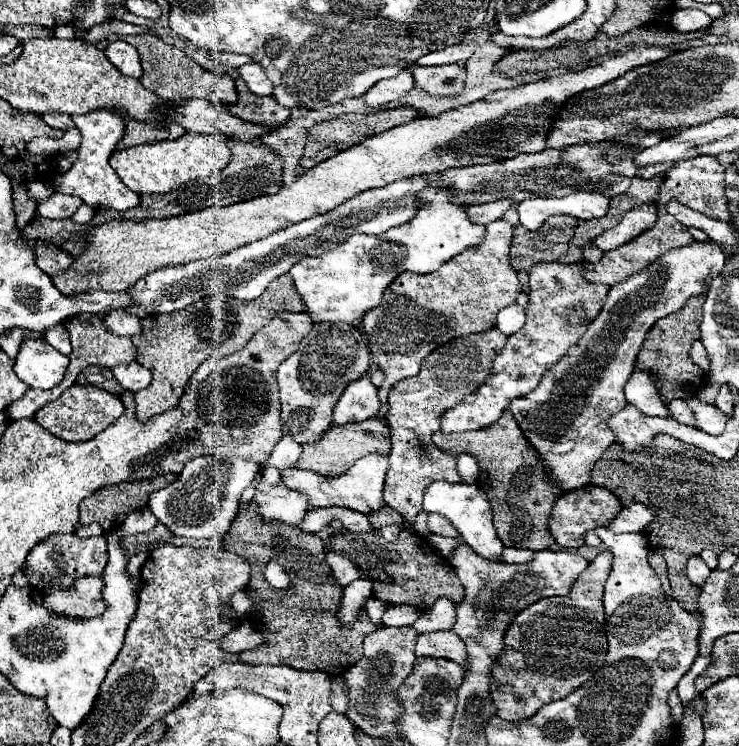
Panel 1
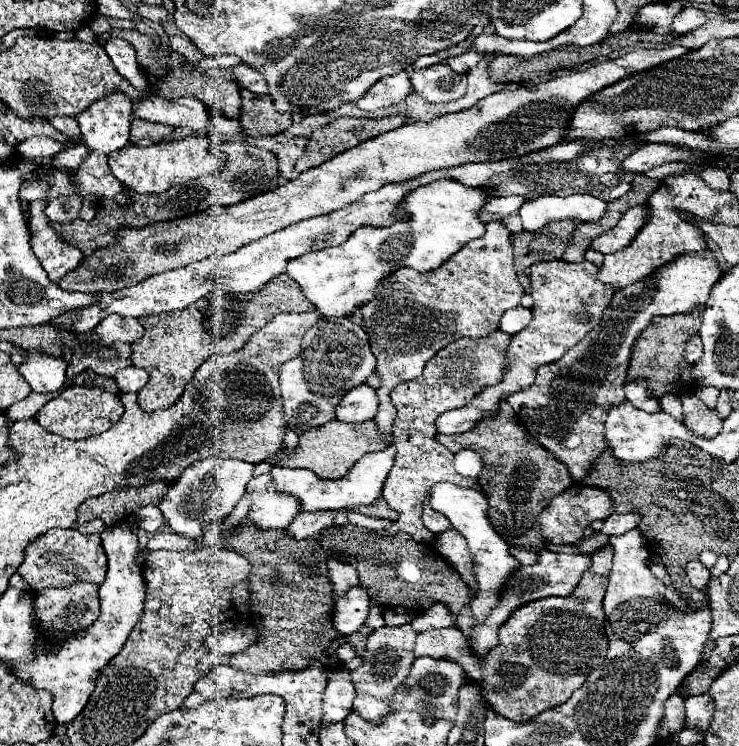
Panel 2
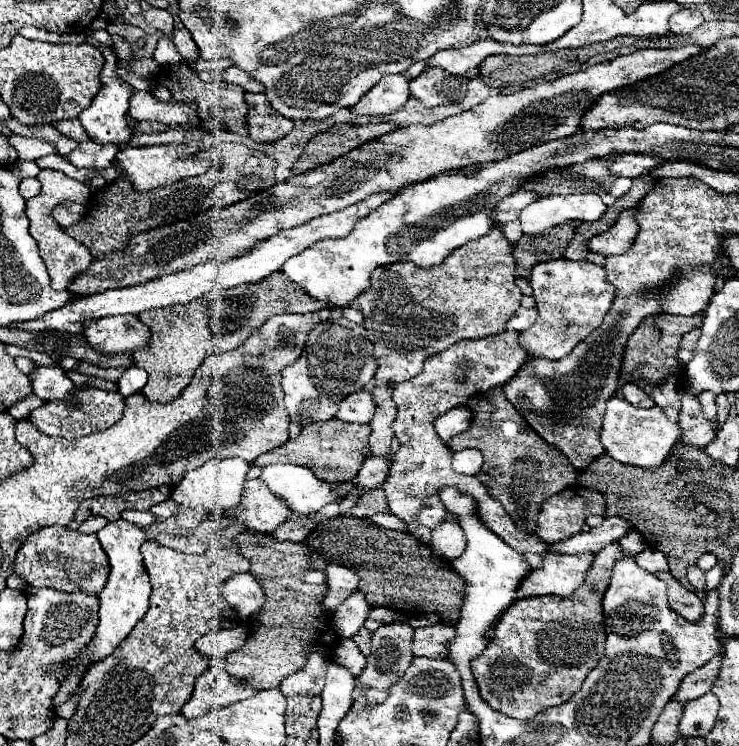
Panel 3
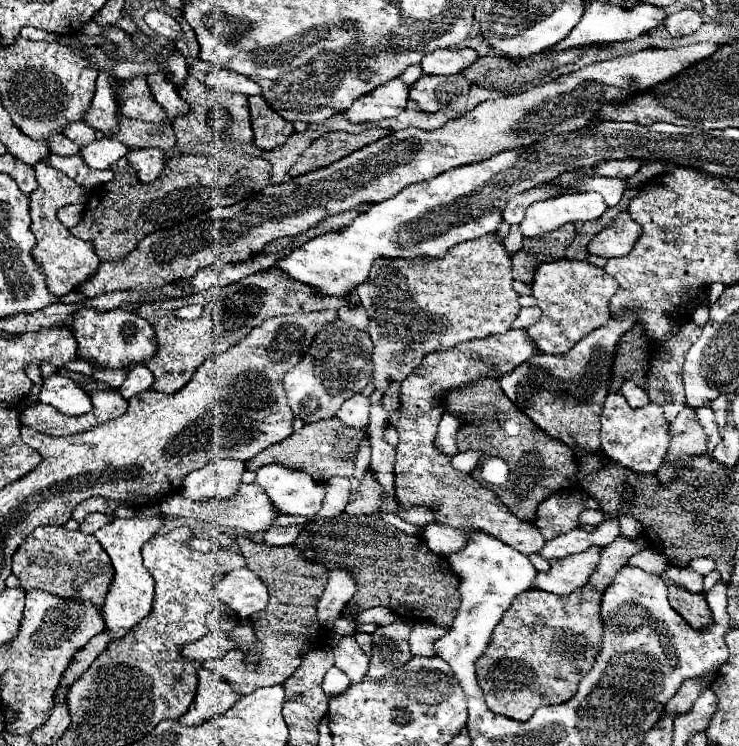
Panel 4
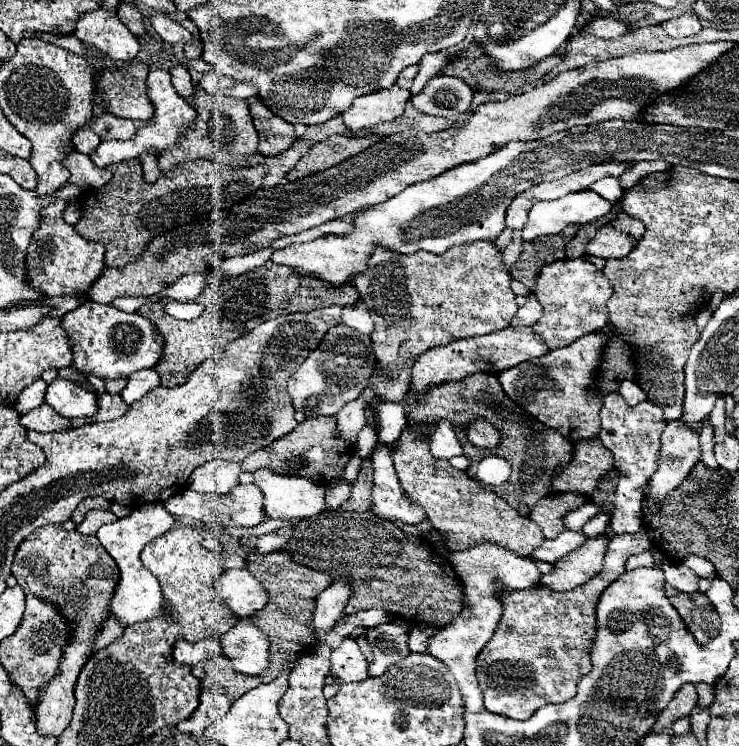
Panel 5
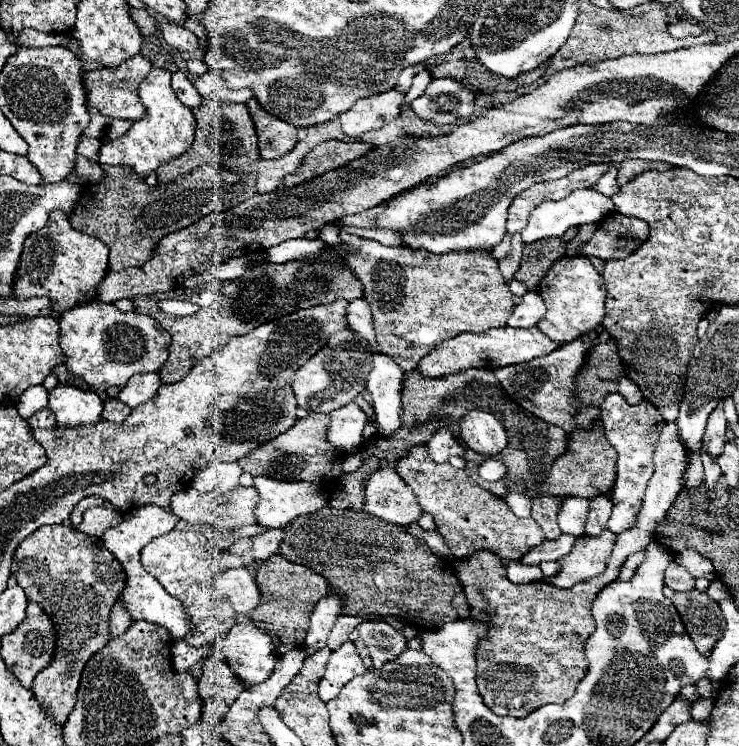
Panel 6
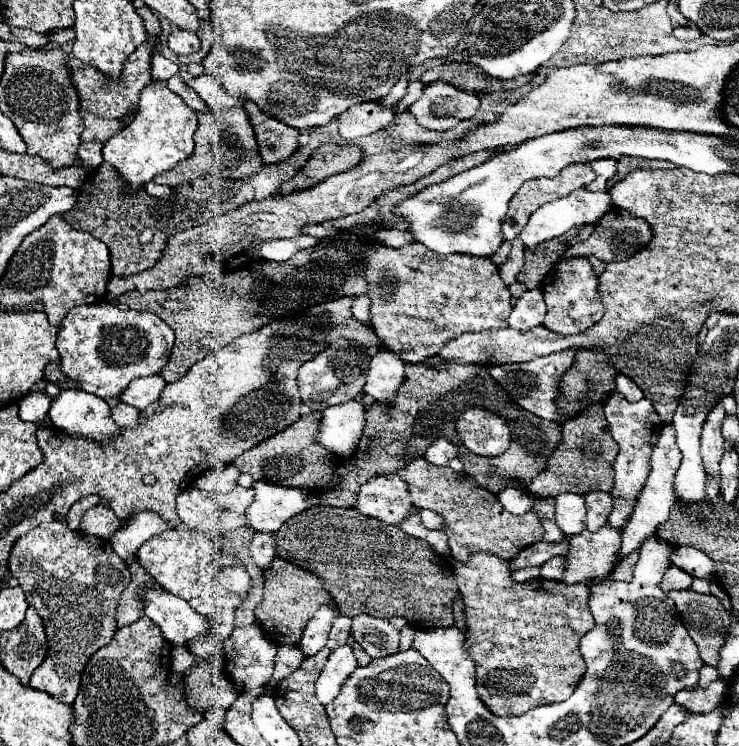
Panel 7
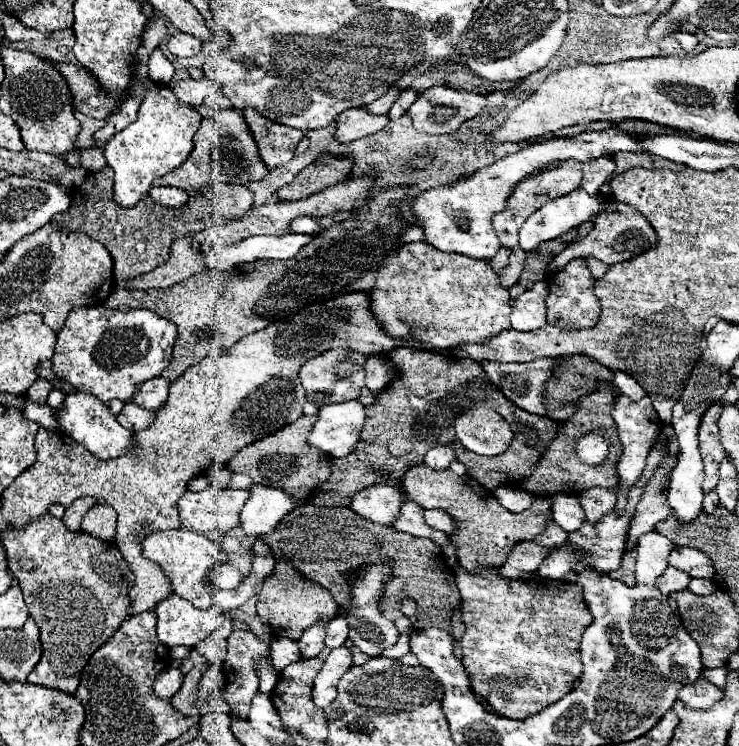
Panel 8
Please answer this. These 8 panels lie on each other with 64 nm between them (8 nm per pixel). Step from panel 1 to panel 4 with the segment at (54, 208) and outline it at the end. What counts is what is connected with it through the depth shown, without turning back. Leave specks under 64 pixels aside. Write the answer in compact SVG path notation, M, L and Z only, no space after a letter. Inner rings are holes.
M69 204L58 210L58 218L60 218L60 222L62 222L64 226L72 228L72 226L76 226L78 222L81 222L84 210L83 205Z

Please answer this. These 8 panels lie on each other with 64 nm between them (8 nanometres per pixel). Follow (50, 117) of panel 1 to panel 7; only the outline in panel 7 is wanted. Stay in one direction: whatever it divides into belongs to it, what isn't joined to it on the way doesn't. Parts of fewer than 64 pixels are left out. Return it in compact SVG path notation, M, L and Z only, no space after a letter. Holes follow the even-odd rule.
M84 142L78 148L78 158L82 166L96 170L104 160L102 160L102 144L100 142Z

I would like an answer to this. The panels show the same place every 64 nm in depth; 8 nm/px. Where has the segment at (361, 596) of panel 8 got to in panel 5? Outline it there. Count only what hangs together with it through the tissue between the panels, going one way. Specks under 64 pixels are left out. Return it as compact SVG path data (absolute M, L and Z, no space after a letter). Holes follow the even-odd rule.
M402 620L366 628L364 636L374 652L374 662L368 668L370 676L384 674L384 670L390 664L400 662L410 652L408 650L409 626Z

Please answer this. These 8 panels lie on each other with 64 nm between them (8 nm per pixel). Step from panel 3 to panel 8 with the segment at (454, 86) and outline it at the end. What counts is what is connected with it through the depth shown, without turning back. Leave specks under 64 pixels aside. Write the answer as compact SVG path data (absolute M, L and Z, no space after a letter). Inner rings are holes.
M430 88L418 96L418 100L410 106L408 116L412 118L414 130L424 134L454 134L466 120L478 116L486 108L486 98L472 92L460 92L452 88Z

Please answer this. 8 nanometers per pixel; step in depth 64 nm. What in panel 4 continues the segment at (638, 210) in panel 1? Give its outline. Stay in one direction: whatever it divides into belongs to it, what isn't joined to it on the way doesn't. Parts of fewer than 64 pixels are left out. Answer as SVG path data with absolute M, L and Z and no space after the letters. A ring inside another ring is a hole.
M620 212L620 216L606 230L598 232L590 240L588 252L602 258L626 256L640 238L640 234L642 234L642 226L634 222L628 212Z

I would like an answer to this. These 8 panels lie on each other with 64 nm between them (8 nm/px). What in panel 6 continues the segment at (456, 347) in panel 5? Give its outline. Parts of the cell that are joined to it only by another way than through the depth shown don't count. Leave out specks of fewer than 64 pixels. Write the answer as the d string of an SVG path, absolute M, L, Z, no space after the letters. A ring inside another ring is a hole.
M492 328L488 332L464 332L458 334L456 338L450 338L446 342L442 342L440 346L436 346L436 350L432 350L420 364L420 372L424 376L444 376L444 374L454 374L460 372L464 368L486 368L486 370L494 370L500 366L510 366L510 364L520 364L520 362L528 362L532 358L538 356L546 356L552 350L558 350L562 344L550 340L546 334L542 334L540 328Z

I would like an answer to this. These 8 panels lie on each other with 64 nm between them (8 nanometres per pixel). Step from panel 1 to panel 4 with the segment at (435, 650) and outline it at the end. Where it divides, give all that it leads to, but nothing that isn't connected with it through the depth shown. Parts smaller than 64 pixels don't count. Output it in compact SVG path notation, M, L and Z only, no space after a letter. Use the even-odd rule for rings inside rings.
M618 536L602 548L602 560L592 574L592 580L572 594L556 596L544 590L526 590L514 598L496 626L484 654L476 660L478 684L484 690L486 706L514 720L528 720L544 704L562 704L570 700L578 682L590 672L596 654L600 652L602 618L600 600L604 590L626 566L632 554L646 548L642 536ZM431 622L415 623L414 630L410 634L410 650L413 655L435 656L434 642L440 636L446 634L448 629L436 626Z

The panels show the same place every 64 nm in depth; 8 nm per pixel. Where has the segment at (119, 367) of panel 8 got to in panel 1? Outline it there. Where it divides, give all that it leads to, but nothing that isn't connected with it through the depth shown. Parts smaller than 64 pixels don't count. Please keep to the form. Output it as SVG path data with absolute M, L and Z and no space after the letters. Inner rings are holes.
M112 310L106 318L104 318L104 326L118 334L118 336L126 336L126 338L132 338L132 336L138 336L142 332L142 326L140 326L140 320L132 314L126 314L122 310Z

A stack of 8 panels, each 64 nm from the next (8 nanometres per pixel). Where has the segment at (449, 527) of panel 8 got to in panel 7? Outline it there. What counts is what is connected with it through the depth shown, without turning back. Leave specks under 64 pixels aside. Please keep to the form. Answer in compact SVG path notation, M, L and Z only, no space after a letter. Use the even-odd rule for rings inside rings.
M420 510L420 516L422 516L422 520L424 520L424 524L428 528L434 528L434 530L442 530L444 528L444 518L438 512L434 512L434 510Z

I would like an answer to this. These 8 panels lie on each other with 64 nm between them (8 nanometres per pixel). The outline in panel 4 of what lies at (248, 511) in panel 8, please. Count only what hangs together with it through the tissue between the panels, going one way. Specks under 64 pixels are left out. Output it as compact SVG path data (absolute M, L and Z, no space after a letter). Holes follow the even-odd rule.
M270 464L256 472L255 480L266 490L278 514L316 516L322 508L324 483L316 482L308 474L302 474L302 470Z

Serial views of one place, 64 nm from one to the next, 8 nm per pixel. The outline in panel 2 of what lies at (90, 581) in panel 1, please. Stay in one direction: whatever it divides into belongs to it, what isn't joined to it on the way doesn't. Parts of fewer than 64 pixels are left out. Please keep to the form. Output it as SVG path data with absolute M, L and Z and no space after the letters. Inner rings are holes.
M78 582L72 584L70 588L44 588L34 594L34 616L38 634L40 638L50 640L56 646L66 644L84 634L92 626L92 622L96 622L98 614L100 614L100 602L96 584Z

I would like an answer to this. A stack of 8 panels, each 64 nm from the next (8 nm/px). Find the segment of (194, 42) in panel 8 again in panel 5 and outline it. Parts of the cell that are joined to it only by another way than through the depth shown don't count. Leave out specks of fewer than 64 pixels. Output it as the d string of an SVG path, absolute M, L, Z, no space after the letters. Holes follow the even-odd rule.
M156 14L156 16L150 18L150 22L152 22L154 30L162 36L162 40L168 42L168 44L182 44L184 46L184 44L194 42L192 34L188 30L184 30L178 22L168 18L166 14Z

